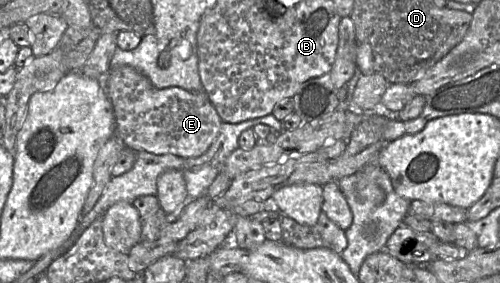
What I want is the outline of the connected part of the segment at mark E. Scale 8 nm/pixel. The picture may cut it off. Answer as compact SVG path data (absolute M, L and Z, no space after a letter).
M131 66L110 68L105 93L113 107L119 137L135 152L199 157L214 142L223 123L204 91L190 92L179 87L157 89Z

